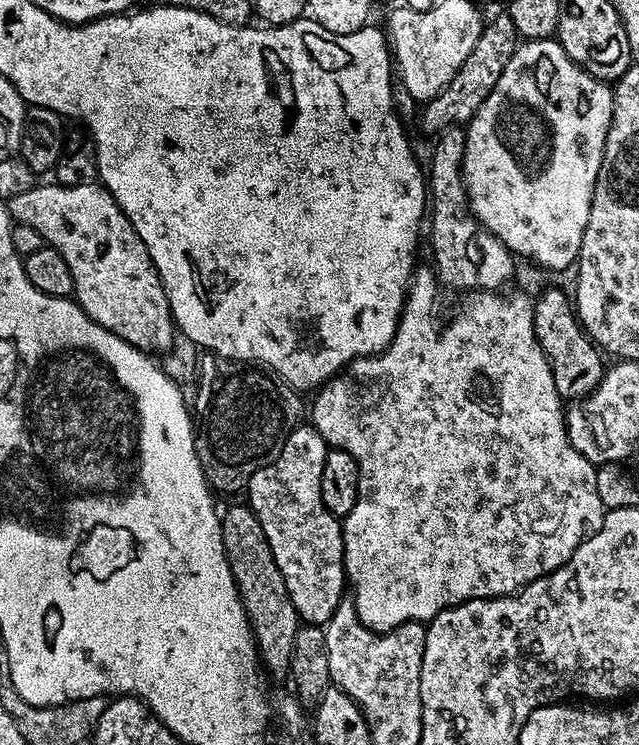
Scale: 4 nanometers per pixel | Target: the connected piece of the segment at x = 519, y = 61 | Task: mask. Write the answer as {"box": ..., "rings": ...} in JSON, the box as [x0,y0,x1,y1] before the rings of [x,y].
{"box":[464,40,613,272],"rings":[[[524,40],[510,58],[506,70],[502,70],[502,78],[498,78],[498,86],[490,90],[486,102],[478,106],[474,118],[466,125],[466,150],[464,151],[464,188],[468,192],[468,206],[472,215],[479,220],[488,232],[502,241],[517,257],[525,256],[544,268],[553,268],[560,272],[563,268],[571,269],[577,263],[580,247],[582,246],[582,234],[586,234],[586,222],[590,218],[592,209],[592,195],[598,178],[598,170],[602,166],[604,147],[608,131],[612,125],[612,94],[613,89],[605,81],[596,80],[585,68],[579,68],[566,54],[566,50],[560,41],[551,40]]]}

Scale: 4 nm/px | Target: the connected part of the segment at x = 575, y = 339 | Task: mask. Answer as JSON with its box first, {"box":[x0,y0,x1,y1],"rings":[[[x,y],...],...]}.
{"box":[534,288,606,398],"rings":[[[548,288],[534,300],[534,328],[536,337],[550,362],[554,382],[560,385],[561,393],[568,398],[588,396],[602,382],[606,371],[605,357],[596,347],[592,337],[584,331],[584,326],[577,316],[573,301],[560,288]]]}

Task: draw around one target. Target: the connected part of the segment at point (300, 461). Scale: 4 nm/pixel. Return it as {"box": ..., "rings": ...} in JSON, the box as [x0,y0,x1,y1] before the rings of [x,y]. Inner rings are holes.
{"box":[246,426,346,626],"rings":[[[298,426],[288,435],[278,455],[252,475],[246,489],[246,503],[258,518],[266,534],[266,542],[274,554],[274,562],[278,562],[278,570],[282,570],[282,578],[286,578],[290,602],[294,602],[296,612],[304,624],[321,626],[328,623],[346,596],[344,530],[341,521],[332,516],[322,502],[322,462],[326,462],[328,449],[328,443],[316,428]]]}

